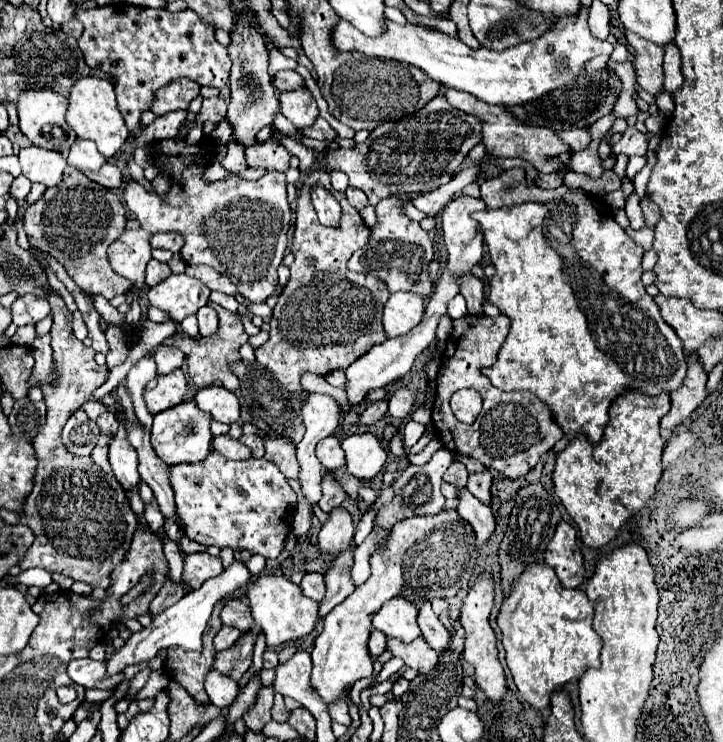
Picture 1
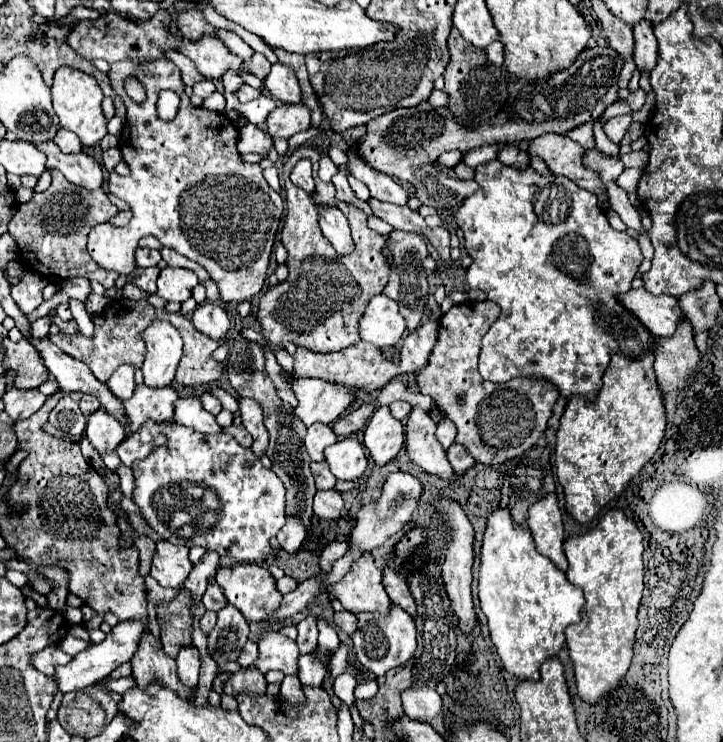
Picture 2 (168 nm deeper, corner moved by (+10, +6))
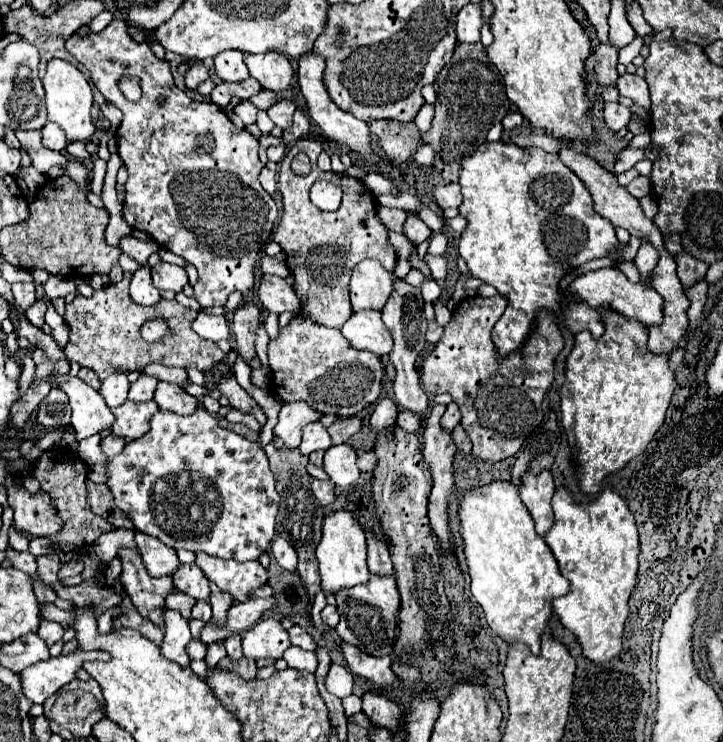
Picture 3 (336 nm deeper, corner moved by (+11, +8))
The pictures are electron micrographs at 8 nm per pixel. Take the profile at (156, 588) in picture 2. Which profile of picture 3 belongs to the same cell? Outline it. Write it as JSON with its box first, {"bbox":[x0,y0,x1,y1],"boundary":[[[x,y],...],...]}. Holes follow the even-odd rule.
{"bbox":[95,527,137,563],"boundary":[[[125,527],[121,529],[113,529],[105,535],[101,535],[97,539],[97,545],[95,545],[95,553],[97,557],[103,561],[103,563],[109,563],[115,555],[117,555],[117,549],[119,547],[131,547],[131,549],[137,549],[135,541],[133,541],[133,535],[135,531],[129,531]]]}

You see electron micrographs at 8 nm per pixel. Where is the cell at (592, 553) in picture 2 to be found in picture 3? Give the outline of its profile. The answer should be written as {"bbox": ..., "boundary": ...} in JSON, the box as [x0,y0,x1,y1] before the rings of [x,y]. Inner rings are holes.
{"bbox":[545,487,639,663],"boundary":[[[559,487],[551,505],[555,523],[545,541],[559,563],[561,575],[569,581],[567,595],[553,599],[553,611],[579,639],[587,659],[607,663],[621,651],[623,623],[629,615],[627,601],[637,581],[639,533],[635,517],[613,489],[605,489],[589,503],[575,503],[571,491]]]}

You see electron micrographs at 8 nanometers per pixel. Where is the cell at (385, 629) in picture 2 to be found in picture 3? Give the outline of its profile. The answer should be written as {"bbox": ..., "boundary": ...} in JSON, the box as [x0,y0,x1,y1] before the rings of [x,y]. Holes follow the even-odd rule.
{"bbox":[335,575,401,657],"boundary":[[[371,575],[369,583],[361,583],[357,587],[351,587],[349,591],[337,591],[335,595],[337,601],[337,611],[341,615],[339,625],[335,631],[339,637],[355,647],[361,647],[361,651],[383,657],[393,653],[393,641],[395,641],[395,629],[397,629],[397,619],[395,613],[401,605],[399,593],[395,587],[395,577],[393,575]]]}

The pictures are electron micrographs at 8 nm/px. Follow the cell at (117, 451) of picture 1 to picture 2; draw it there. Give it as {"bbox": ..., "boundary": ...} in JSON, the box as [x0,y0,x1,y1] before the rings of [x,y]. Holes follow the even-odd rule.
{"bbox":[86,409,126,453],"boundary":[[[100,409],[90,415],[86,437],[98,453],[116,453],[118,445],[126,439],[126,431],[112,415]]]}

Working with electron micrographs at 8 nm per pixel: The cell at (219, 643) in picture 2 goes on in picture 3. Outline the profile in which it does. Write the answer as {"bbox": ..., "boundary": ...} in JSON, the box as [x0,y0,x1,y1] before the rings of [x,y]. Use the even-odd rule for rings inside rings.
{"bbox":[209,585,231,623],"boundary":[[[211,585],[211,597],[209,597],[209,603],[213,607],[213,621],[217,623],[225,623],[225,615],[227,615],[227,609],[231,605],[231,595],[217,589],[215,585]]]}

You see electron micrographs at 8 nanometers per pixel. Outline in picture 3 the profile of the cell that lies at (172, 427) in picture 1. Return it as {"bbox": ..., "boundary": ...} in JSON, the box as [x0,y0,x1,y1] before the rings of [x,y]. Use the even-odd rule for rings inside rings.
{"bbox":[101,435,125,457],"boundary":[[[107,435],[107,437],[101,437],[101,451],[107,455],[107,457],[113,457],[117,455],[121,449],[125,447],[125,441],[117,435]]]}

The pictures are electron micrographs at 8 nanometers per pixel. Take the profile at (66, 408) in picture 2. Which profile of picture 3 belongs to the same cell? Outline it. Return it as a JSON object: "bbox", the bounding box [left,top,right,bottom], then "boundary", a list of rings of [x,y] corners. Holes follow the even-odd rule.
{"bbox":[35,389,71,429],"boundary":[[[51,389],[49,395],[37,407],[35,421],[39,425],[43,425],[45,429],[55,429],[55,427],[69,425],[71,419],[69,419],[69,405],[67,405],[65,393],[59,391],[59,389]]]}

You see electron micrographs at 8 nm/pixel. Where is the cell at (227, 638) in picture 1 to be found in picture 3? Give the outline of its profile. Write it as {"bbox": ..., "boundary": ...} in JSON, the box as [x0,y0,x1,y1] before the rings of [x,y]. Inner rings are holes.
{"bbox":[191,601,211,621],"boundary":[[[197,601],[193,611],[191,611],[193,619],[201,619],[201,621],[209,621],[211,619],[211,607],[209,607],[209,601]]]}

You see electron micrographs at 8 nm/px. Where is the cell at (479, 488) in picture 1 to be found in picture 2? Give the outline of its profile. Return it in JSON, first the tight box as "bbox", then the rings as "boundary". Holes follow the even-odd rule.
{"bbox":[448,445,474,475],"boundary":[[[452,445],[448,451],[448,461],[450,461],[450,465],[454,467],[454,473],[456,475],[464,475],[470,467],[474,467],[474,459],[464,451],[464,447],[462,445]]]}

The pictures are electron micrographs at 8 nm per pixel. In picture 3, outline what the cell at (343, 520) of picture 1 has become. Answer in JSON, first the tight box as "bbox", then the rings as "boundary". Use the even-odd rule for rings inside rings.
{"bbox":[311,479,335,507],"boundary":[[[311,479],[311,491],[313,491],[313,495],[319,499],[319,503],[323,507],[327,507],[327,505],[331,505],[335,501],[335,485],[331,481]]]}

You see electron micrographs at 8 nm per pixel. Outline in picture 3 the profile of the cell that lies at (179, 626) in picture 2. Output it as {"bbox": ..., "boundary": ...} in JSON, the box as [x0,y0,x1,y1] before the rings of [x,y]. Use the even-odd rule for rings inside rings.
{"bbox":[117,547,175,629],"boundary":[[[121,547],[117,551],[117,557],[121,559],[123,571],[121,571],[121,585],[123,591],[129,595],[137,611],[151,619],[155,625],[163,629],[163,607],[165,607],[165,597],[175,589],[171,579],[153,579],[147,571],[145,565],[141,563],[141,557],[137,555],[135,549]]]}

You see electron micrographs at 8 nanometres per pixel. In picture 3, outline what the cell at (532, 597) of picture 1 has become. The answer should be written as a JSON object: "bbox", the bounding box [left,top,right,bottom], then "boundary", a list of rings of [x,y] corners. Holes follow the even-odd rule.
{"bbox":[459,481,569,655],"boundary":[[[491,481],[489,485],[465,491],[459,497],[459,533],[471,577],[471,595],[483,607],[489,627],[507,643],[523,641],[533,655],[539,655],[541,633],[553,613],[551,599],[565,595],[569,591],[569,583],[559,573],[557,559],[549,551],[549,545],[541,535],[537,535],[535,521],[519,499],[519,487],[511,481]]]}

